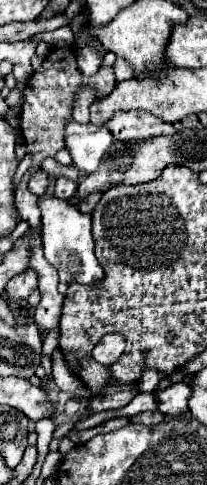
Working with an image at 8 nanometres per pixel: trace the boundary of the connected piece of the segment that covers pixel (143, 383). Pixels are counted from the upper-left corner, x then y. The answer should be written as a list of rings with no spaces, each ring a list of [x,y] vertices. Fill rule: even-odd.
[[[147,369],[145,373],[143,373],[143,377],[139,380],[139,387],[142,392],[153,392],[157,387],[157,383],[159,383],[159,375],[157,373],[153,373],[151,369]]]

